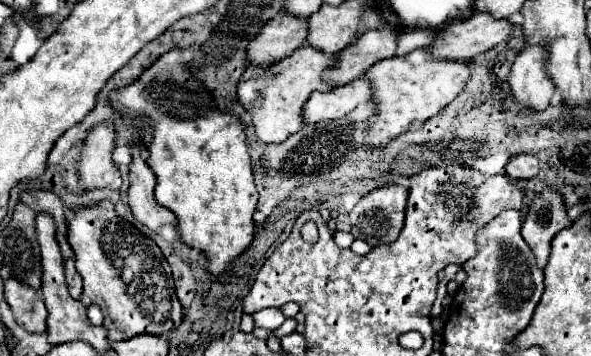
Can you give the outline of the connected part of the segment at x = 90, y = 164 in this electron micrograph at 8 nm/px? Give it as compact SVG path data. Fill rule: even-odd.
M110 121L96 125L84 141L80 179L82 189L120 189L122 179L112 161L114 151L114 125Z

